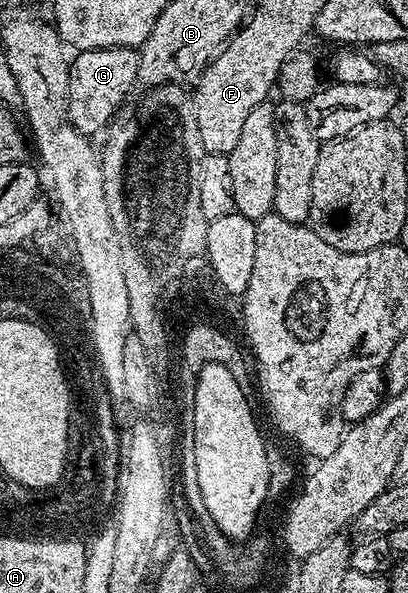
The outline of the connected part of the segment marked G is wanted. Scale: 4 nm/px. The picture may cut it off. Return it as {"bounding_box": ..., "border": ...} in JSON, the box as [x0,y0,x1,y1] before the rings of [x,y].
{"bounding_box":[69,47,139,135],"border":[[[113,47],[112,49],[85,49],[70,58],[69,119],[73,127],[84,135],[99,133],[115,117],[123,100],[136,88],[139,49]]]}

